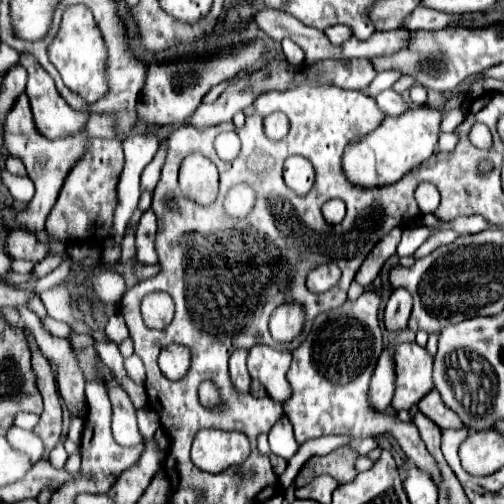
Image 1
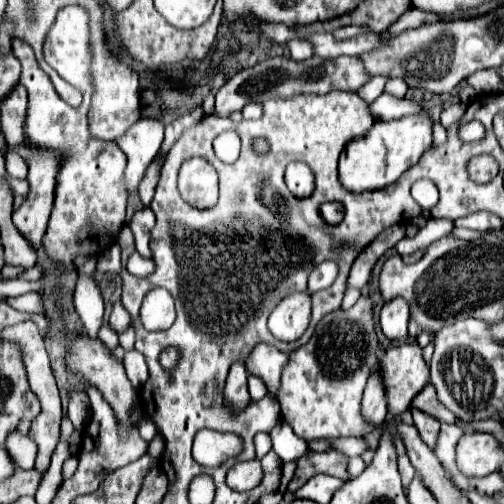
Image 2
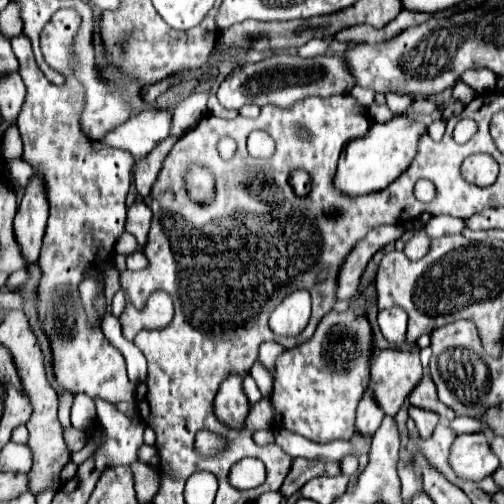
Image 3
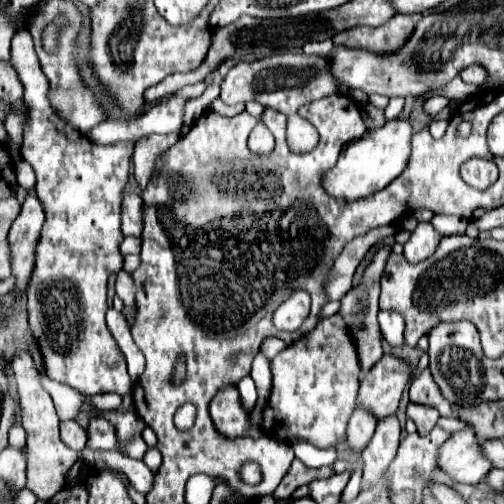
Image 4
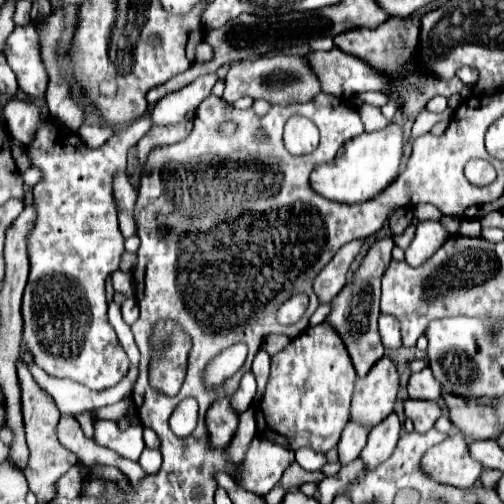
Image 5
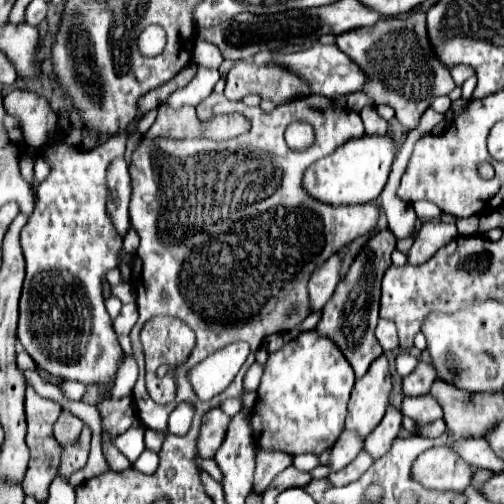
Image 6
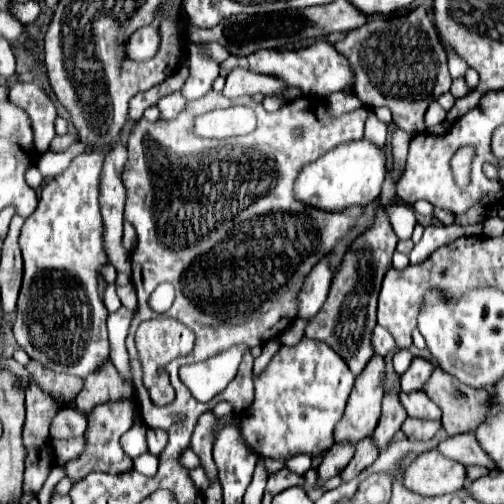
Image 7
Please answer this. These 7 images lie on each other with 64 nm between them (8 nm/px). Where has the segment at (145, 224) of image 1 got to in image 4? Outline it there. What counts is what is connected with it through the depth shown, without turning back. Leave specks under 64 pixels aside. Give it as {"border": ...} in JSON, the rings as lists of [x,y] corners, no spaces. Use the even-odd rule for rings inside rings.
{"border":[[[132,192],[122,196],[122,234],[140,236],[142,232],[142,198]]]}

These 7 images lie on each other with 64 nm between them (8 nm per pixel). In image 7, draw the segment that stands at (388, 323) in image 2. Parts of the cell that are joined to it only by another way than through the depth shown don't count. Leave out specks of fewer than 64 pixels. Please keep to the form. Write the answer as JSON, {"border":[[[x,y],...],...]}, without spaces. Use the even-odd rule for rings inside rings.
{"border":[[[376,326],[372,332],[372,348],[376,354],[386,356],[388,352],[392,352],[396,348],[396,344],[394,344],[392,336],[388,334],[388,330],[384,330],[382,326]]]}

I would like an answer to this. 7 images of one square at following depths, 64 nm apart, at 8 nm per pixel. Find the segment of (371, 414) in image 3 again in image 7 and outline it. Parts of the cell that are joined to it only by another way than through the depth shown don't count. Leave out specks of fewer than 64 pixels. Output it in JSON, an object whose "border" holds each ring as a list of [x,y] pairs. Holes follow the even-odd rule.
{"border":[[[334,444],[324,456],[322,456],[322,462],[320,466],[316,468],[318,472],[318,480],[316,480],[316,486],[314,488],[322,488],[322,484],[326,480],[330,480],[332,476],[336,476],[352,458],[354,454],[354,446],[352,444]]]}

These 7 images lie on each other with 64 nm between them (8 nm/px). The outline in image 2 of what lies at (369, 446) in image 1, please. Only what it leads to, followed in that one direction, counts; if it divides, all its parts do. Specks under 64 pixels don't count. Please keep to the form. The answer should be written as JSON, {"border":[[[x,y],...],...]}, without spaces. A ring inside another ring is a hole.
{"border":[[[336,438],[332,440],[330,450],[338,450],[346,456],[360,456],[366,450],[366,444],[360,438]]]}

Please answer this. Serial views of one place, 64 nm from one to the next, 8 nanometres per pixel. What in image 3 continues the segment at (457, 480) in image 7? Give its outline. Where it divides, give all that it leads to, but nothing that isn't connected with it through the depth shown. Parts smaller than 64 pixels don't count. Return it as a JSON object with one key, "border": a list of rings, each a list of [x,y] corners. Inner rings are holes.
{"border":[[[482,432],[456,436],[448,454],[448,464],[458,478],[472,482],[490,476],[500,466]]]}

